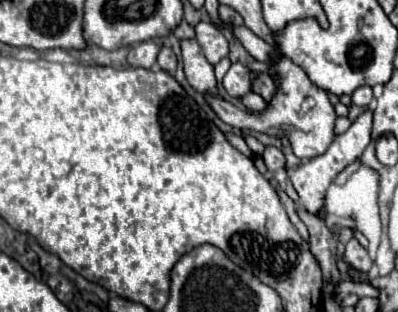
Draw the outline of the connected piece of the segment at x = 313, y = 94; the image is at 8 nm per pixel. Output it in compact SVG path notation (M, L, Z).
M283 58L281 62L273 62L271 76L279 76L281 78L281 86L277 88L277 94L273 98L273 102L269 104L269 108L261 114L255 116L251 112L239 110L237 106L233 106L231 102L223 100L221 96L213 96L213 94L203 94L205 102L211 106L211 110L229 126L239 128L239 130L257 130L257 132L265 132L271 136L287 136L291 140L293 152L297 158L301 160L311 160L315 156L321 156L329 144L335 138L333 126L335 126L335 110L327 98L327 92L313 86L313 82L309 82L307 74L293 62L289 62L289 58Z

